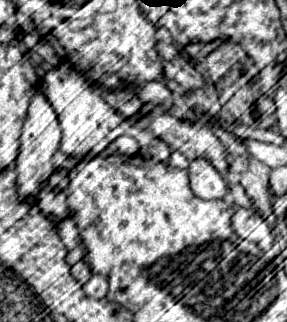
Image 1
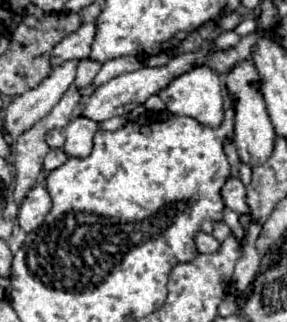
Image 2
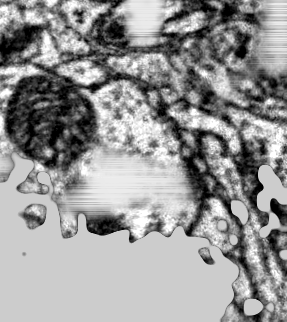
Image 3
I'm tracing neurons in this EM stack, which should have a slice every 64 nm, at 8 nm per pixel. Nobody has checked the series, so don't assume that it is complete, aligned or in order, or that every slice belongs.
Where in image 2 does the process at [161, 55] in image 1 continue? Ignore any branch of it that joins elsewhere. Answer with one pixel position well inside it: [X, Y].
[78, 47]

